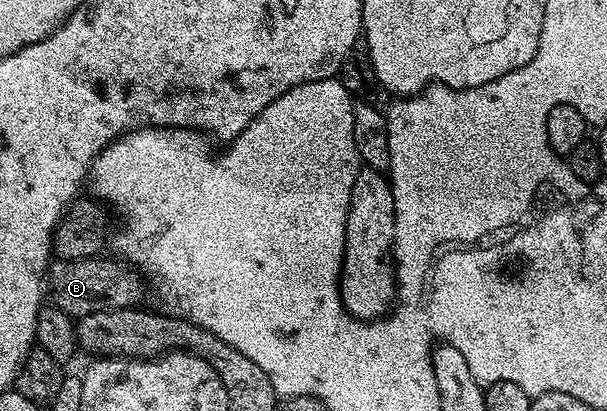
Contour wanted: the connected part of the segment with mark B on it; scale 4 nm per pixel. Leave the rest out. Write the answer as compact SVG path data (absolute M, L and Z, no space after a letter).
M55 259L48 269L48 300L53 307L64 310L64 314L81 318L96 314L100 310L120 310L141 305L144 280L131 265L121 259L102 260Z

